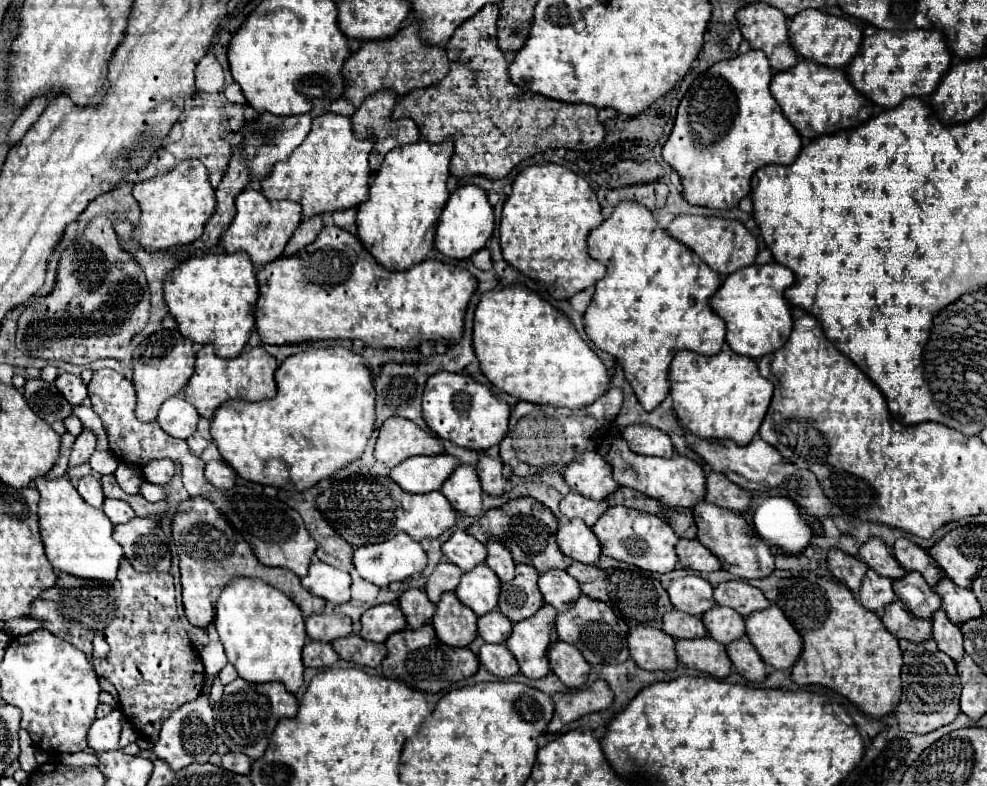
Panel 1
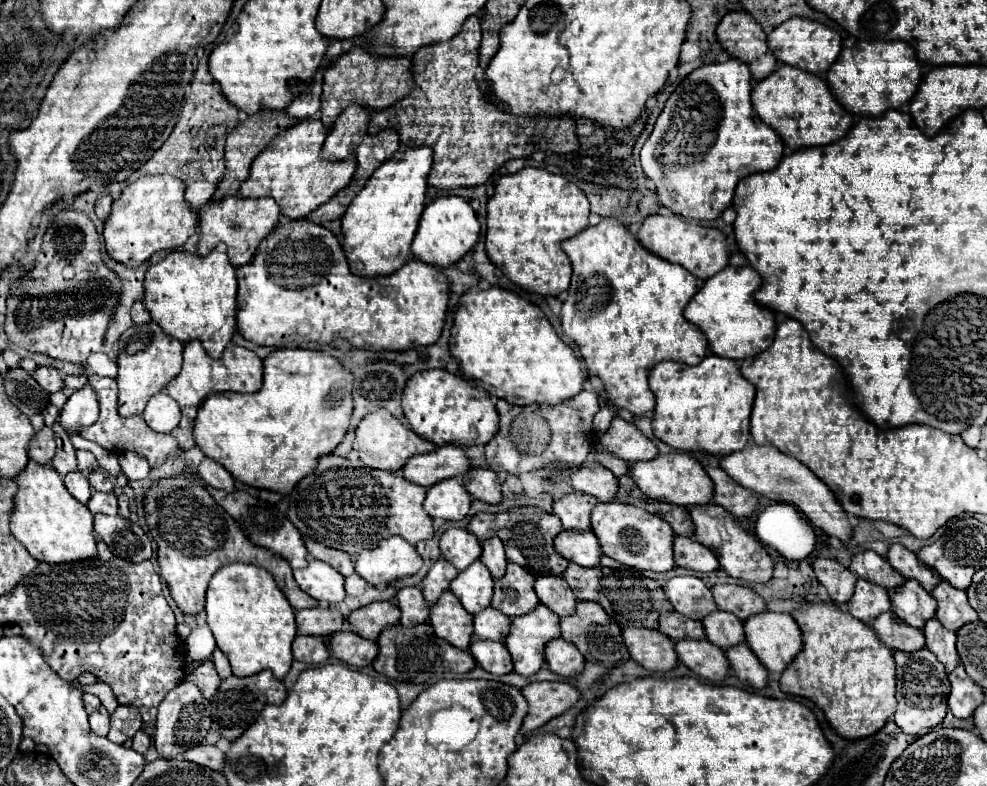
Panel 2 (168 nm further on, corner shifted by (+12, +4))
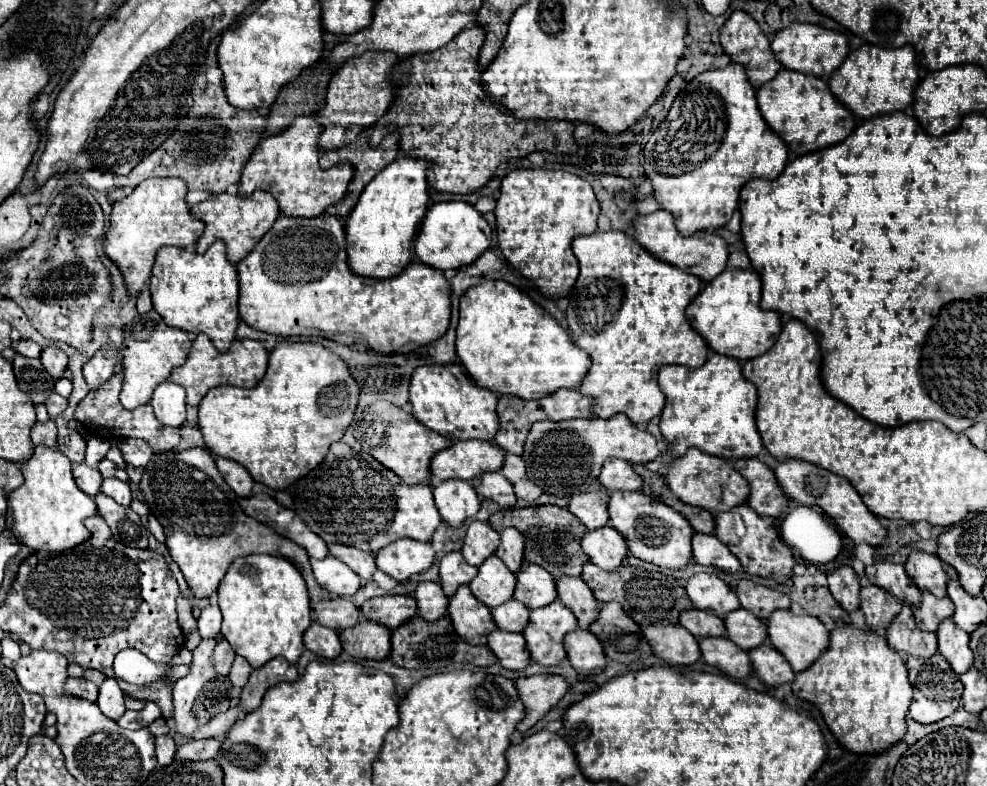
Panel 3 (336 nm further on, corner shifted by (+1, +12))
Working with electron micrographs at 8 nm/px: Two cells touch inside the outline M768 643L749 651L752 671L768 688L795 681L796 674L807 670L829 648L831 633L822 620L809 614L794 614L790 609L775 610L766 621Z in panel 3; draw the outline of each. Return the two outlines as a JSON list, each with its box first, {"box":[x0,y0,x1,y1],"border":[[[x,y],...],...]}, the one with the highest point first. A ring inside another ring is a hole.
[{"box":[766,609,831,674],"border":[[[790,609],[775,610],[766,623],[769,643],[783,654],[796,674],[807,670],[829,648],[831,633],[825,628],[822,620],[809,614],[794,614]]]},{"box":[749,642,795,688],"border":[[[769,642],[749,651],[752,671],[768,688],[795,681],[789,661]]]}]

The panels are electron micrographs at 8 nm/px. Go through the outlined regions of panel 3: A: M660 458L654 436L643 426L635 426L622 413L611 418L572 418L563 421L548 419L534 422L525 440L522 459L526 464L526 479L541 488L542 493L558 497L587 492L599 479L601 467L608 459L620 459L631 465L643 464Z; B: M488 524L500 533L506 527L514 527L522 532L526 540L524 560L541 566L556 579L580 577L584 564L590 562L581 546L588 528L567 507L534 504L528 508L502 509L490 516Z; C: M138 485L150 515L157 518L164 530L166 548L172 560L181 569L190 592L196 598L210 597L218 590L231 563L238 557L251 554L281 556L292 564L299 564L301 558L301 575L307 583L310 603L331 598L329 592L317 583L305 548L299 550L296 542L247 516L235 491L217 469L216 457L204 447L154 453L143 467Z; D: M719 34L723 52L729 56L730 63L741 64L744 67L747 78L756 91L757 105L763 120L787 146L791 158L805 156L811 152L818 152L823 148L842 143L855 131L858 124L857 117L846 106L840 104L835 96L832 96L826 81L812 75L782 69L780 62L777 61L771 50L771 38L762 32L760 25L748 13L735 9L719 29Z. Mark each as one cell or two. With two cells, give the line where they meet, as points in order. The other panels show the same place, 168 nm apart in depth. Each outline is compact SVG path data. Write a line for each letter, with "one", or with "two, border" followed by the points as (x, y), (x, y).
A: one
B: one
C: one
D: two, border (781, 68), (772, 79), (766, 81), (757, 91)

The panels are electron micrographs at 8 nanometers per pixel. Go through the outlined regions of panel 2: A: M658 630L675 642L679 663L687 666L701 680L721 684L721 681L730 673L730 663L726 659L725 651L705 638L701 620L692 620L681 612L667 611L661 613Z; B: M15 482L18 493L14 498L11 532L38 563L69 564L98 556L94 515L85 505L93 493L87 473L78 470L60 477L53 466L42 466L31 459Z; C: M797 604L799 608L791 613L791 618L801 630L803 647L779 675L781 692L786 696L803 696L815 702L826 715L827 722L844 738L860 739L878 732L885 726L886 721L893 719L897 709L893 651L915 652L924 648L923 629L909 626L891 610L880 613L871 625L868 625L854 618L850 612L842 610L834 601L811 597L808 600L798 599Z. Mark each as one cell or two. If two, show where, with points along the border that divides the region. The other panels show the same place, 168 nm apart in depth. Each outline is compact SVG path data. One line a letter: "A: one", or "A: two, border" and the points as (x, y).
A: two, border (704, 638), (682, 637), (675, 642)
B: two, border (63, 477), (62, 481), (65, 488), (84, 504)
C: two, border (871, 625), (870, 627), (876, 635), (893, 650)

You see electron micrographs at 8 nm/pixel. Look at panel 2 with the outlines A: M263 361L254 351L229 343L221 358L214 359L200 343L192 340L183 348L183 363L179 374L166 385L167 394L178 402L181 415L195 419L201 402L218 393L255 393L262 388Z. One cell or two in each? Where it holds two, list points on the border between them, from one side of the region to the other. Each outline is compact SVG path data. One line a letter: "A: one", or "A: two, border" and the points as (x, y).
A: one

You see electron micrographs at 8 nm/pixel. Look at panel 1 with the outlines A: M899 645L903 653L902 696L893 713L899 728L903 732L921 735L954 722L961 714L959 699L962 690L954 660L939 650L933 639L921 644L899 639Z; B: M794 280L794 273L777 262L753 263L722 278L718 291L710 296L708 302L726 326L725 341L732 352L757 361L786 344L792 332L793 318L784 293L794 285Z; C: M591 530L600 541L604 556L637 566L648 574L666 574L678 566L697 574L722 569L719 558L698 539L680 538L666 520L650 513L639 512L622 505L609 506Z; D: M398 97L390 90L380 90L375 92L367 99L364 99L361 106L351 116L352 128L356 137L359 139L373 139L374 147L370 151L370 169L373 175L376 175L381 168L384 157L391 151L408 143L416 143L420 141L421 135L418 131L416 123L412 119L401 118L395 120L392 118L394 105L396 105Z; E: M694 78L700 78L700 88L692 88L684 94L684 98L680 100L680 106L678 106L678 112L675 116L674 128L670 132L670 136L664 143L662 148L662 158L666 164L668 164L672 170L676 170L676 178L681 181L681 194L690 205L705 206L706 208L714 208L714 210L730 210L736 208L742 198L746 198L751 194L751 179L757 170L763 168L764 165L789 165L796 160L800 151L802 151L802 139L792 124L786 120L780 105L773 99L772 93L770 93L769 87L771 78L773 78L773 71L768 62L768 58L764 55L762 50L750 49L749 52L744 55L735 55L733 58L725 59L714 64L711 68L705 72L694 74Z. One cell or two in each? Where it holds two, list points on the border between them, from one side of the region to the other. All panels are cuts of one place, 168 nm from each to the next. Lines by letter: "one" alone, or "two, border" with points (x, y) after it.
A: one
B: one
C: two, border (681, 538), (674, 547), (679, 565)
D: one
E: one

